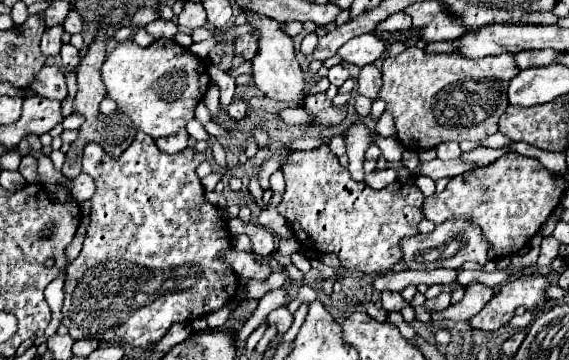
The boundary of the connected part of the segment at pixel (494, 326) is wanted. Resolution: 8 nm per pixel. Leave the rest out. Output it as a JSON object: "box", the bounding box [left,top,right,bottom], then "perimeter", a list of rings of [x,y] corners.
{"box":[469,274,549,330],"perimeter":[[[539,274],[517,276],[509,280],[507,284],[501,286],[501,292],[497,290],[497,294],[485,304],[485,308],[469,320],[469,326],[479,330],[499,330],[513,318],[515,308],[523,306],[529,310],[543,304],[547,300],[545,298],[547,286],[549,286],[547,278]]]}

